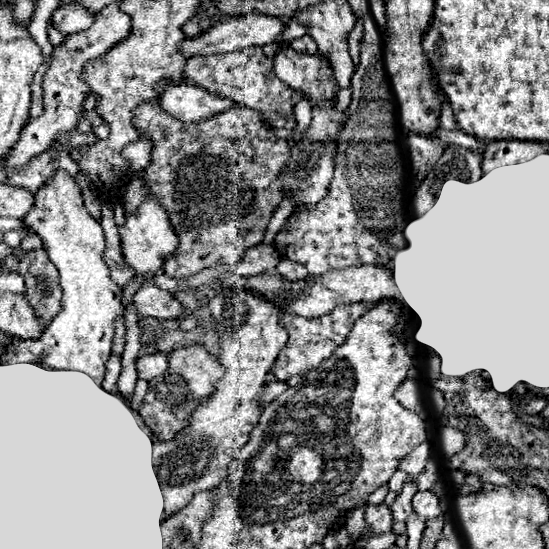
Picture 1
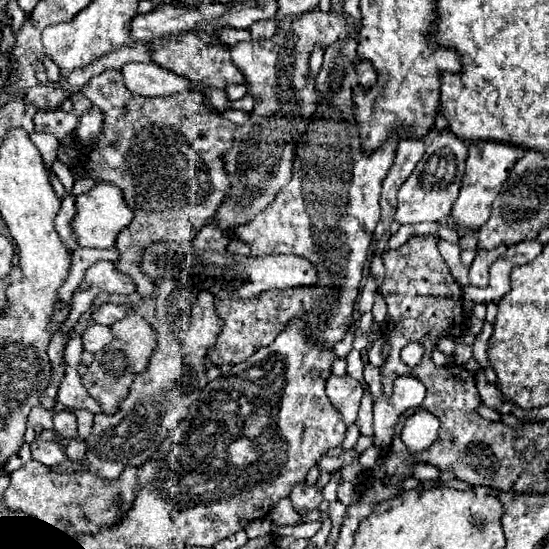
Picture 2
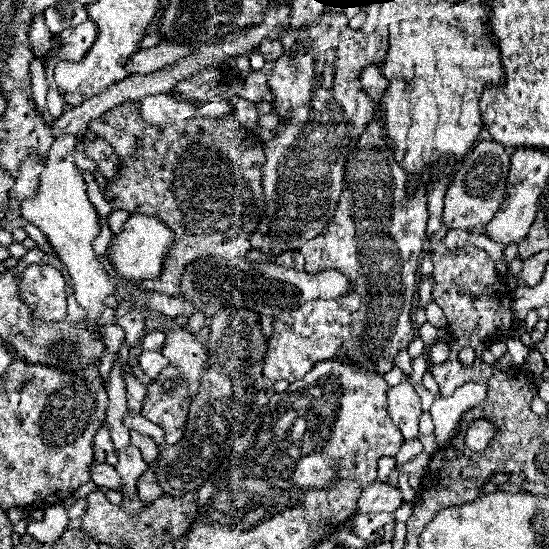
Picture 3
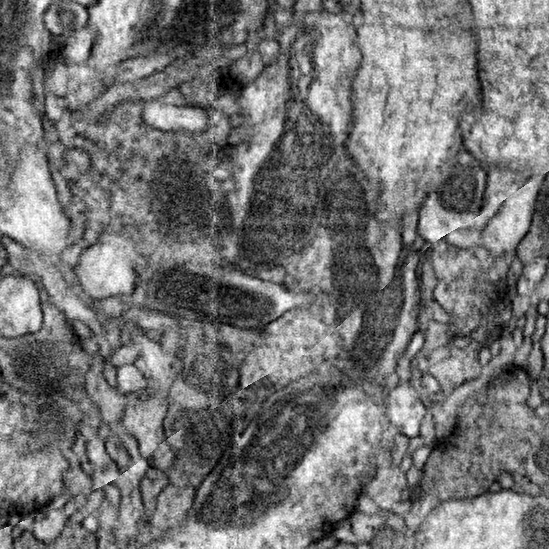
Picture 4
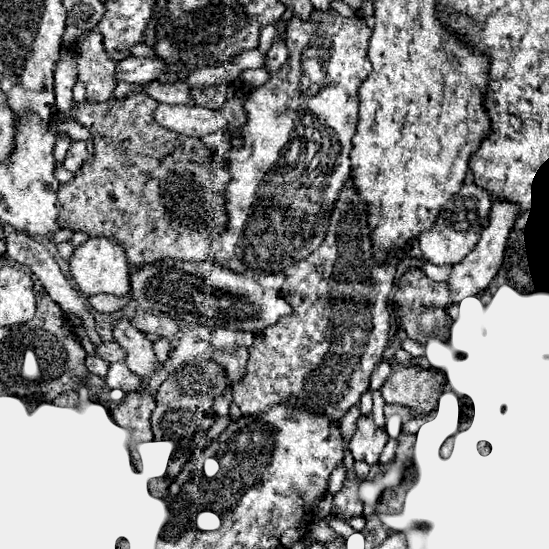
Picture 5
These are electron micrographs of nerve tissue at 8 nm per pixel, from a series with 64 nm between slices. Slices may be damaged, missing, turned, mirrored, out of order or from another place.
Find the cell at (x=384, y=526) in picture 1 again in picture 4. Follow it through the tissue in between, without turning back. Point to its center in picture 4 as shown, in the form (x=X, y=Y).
(x=384, y=488)

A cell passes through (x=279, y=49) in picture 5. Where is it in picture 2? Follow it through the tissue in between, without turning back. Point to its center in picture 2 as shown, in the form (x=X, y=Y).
(x=264, y=29)

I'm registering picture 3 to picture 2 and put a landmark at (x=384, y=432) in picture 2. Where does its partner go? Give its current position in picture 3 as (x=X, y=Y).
(x=446, y=437)

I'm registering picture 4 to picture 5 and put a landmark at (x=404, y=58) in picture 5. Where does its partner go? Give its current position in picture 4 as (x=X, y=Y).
(x=392, y=44)

